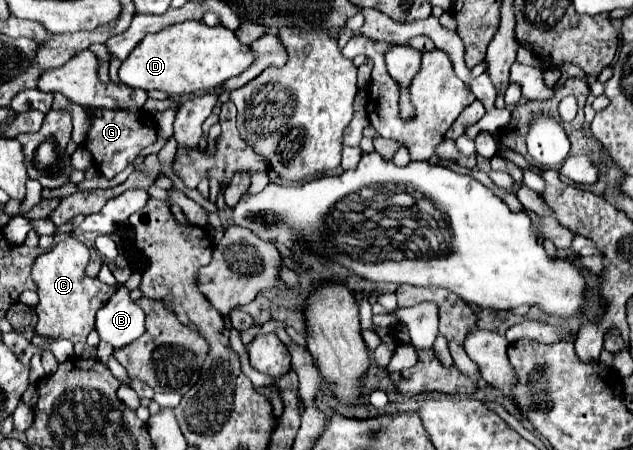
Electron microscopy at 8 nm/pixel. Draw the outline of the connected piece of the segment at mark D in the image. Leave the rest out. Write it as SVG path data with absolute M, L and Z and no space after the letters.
M187 20L161 32L147 34L129 54L129 58L123 60L119 68L119 78L131 88L163 90L181 96L215 90L225 80L245 72L253 60L255 54L251 52L251 46L241 44L235 32L227 30L225 26L211 28L201 20Z

